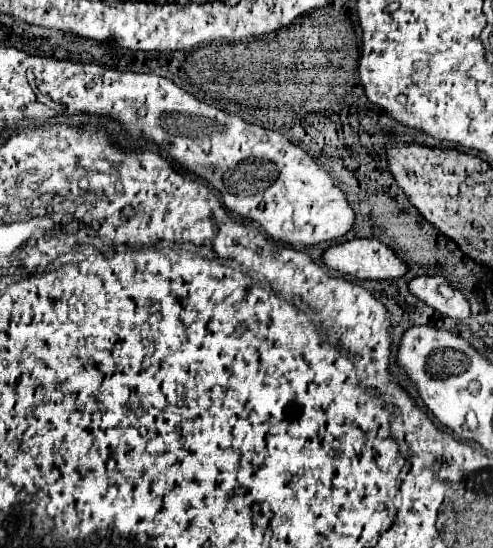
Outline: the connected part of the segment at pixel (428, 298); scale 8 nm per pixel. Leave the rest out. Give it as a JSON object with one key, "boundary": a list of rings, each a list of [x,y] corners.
{"boundary":[[[414,277],[408,283],[408,291],[444,317],[466,319],[470,315],[470,305],[464,295],[442,277]]]}

